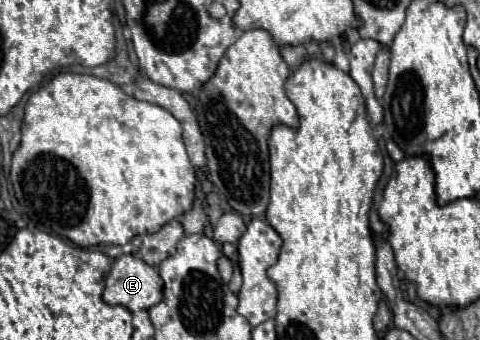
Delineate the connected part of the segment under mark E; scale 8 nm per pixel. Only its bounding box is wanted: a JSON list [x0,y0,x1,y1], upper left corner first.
[104,254,162,312]

